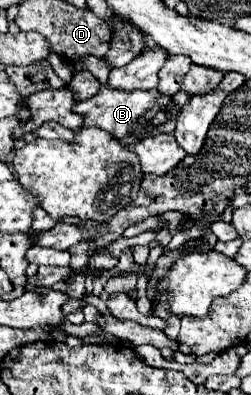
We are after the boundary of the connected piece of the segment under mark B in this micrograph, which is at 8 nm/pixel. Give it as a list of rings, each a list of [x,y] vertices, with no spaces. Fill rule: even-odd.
[[[107,85],[99,89],[97,95],[93,95],[87,101],[81,101],[73,107],[79,115],[85,117],[83,127],[99,127],[107,133],[111,133],[123,147],[129,147],[145,135],[159,135],[159,133],[173,133],[175,119],[181,111],[181,107],[171,107],[171,97],[157,95],[157,91],[113,91]]]

